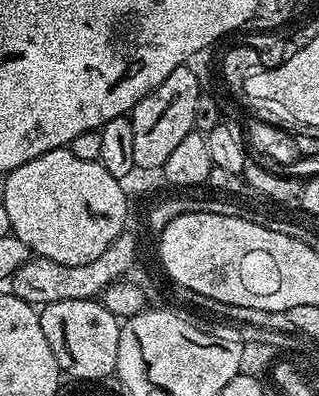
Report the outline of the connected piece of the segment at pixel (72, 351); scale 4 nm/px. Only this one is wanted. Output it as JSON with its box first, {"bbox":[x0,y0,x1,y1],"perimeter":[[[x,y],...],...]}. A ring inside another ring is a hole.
{"bbox":[40,300,121,378],"perimeter":[[[59,300],[40,307],[41,327],[62,371],[73,378],[105,378],[117,368],[121,322],[100,301]]]}

